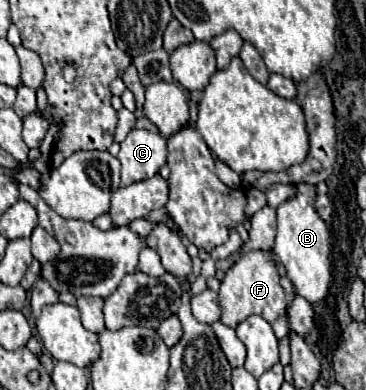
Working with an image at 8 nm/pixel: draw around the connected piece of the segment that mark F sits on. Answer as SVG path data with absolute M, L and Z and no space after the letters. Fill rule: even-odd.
M250 251L246 255L242 255L226 271L226 277L222 279L220 289L218 289L218 305L222 311L220 321L232 329L236 329L238 323L248 319L250 315L260 315L268 323L272 323L280 315L286 313L288 297L286 297L284 289L280 287L280 275L278 275L278 269L268 251Z

